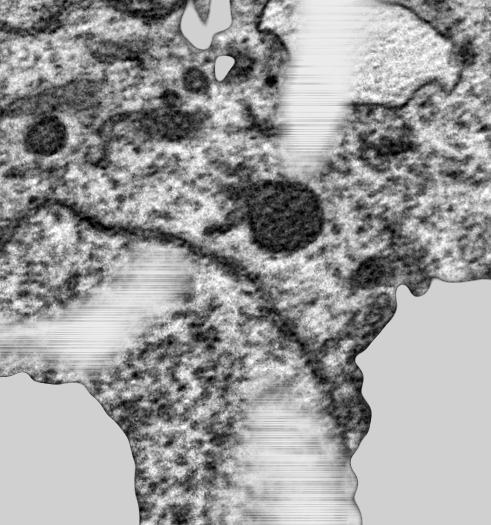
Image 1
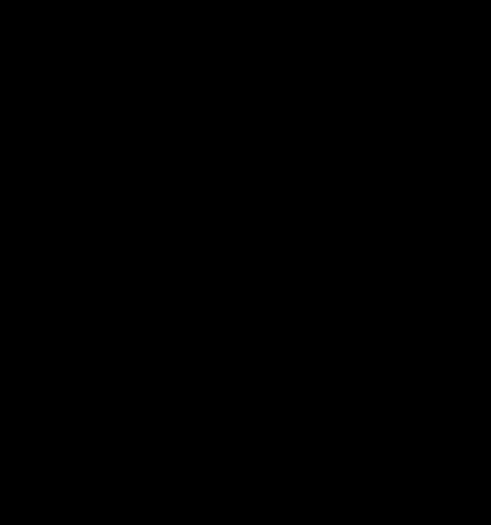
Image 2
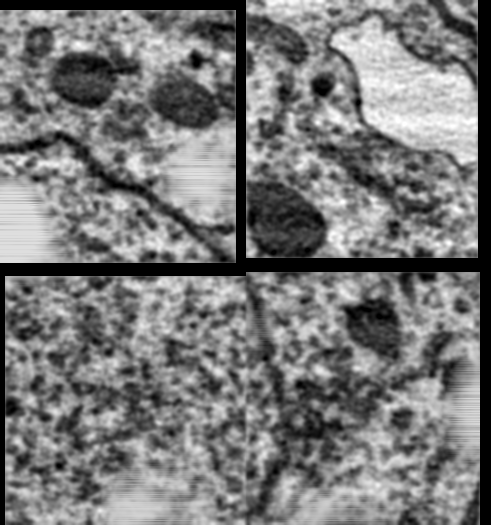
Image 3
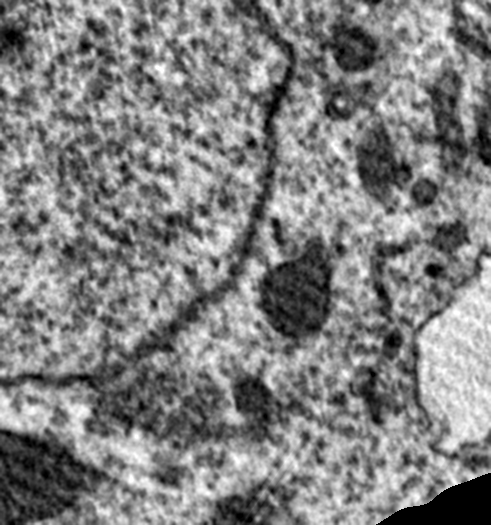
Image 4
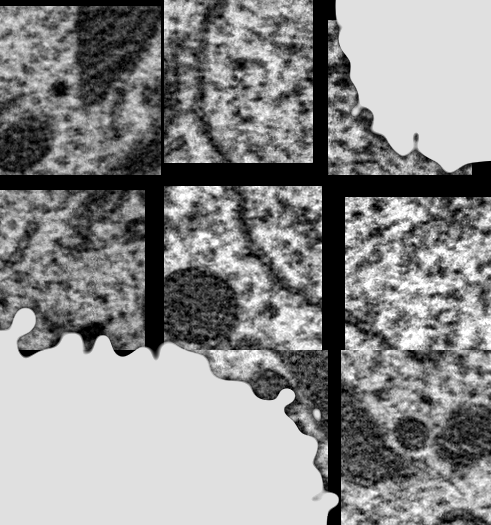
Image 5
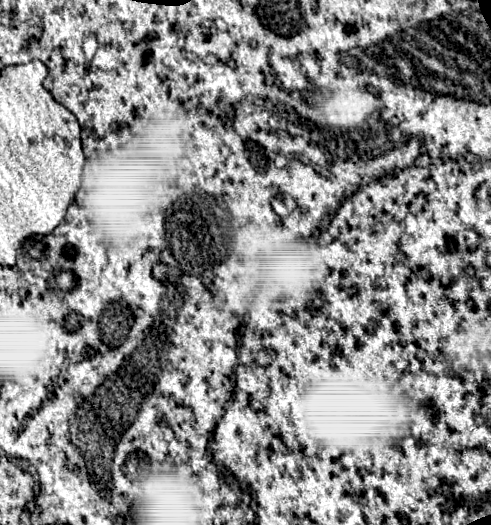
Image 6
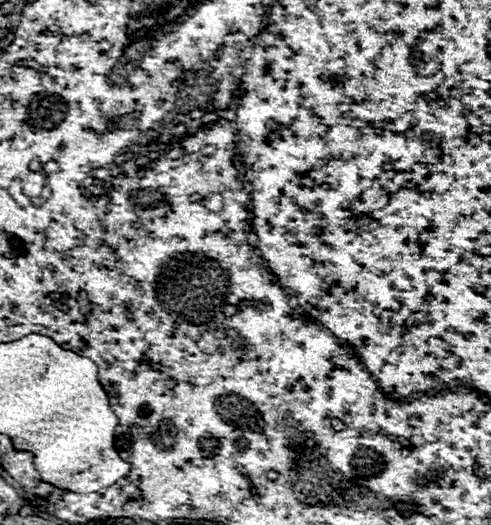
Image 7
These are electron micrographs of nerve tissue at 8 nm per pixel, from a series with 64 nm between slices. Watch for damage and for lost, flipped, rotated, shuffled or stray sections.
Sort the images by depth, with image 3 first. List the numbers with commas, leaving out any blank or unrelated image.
3, 4, 1, 7, 6, 5

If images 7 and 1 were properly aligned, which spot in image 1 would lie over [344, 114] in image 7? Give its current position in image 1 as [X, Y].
[224, 439]

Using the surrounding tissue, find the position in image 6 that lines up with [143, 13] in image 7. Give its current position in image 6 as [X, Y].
[408, 47]

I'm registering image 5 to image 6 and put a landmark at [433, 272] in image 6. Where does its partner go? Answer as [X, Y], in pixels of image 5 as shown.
[304, 77]

